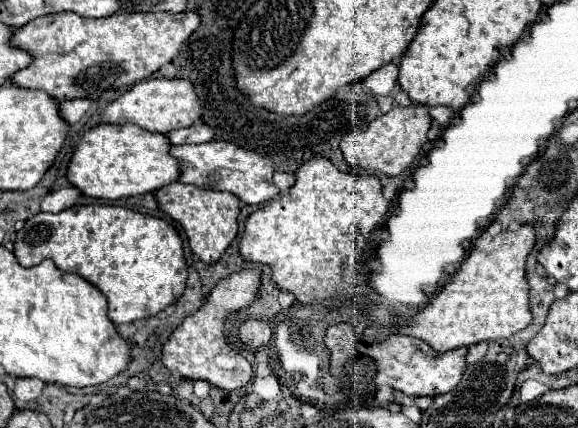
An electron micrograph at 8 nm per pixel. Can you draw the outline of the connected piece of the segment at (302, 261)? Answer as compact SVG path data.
M317 156L317 158L309 160L309 162L305 162L305 164L297 170L295 176L297 176L297 180L295 180L293 188L289 190L289 194L279 196L277 200L271 200L269 204L265 204L263 208L259 208L257 212L253 212L253 214L245 220L245 236L241 238L241 246L239 246L239 248L241 248L241 254L247 256L251 262L265 262L265 264L271 266L271 270L273 270L273 280L277 282L279 290L289 290L289 292L293 292L301 304L311 304L311 302L315 302L315 300L335 298L335 296L339 296L339 294L343 294L345 290L349 290L349 288L355 286L355 268L353 268L353 264L355 264L357 254L359 254L359 250L357 250L357 248L359 248L359 242L363 240L363 246L365 246L365 240L367 240L369 232L371 232L371 230L375 228L375 224L387 214L387 210L389 210L389 200L383 196L383 192L381 192L381 180L379 180L377 176L369 176L369 174L357 174L357 176L353 176L353 174L347 174L347 172L339 170L337 166L333 166L333 162L331 162L329 158L325 158L325 156Z

